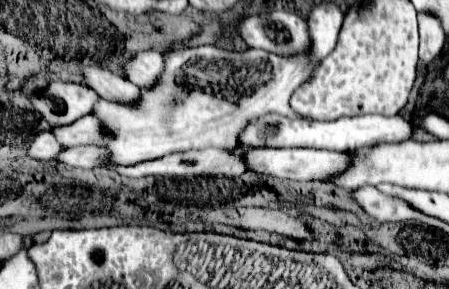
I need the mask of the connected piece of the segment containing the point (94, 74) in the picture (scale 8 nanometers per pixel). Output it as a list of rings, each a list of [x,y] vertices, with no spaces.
[[[83,65],[83,75],[89,87],[113,103],[117,101],[119,105],[133,105],[141,95],[141,89],[137,85],[107,69],[101,69],[99,65]]]

